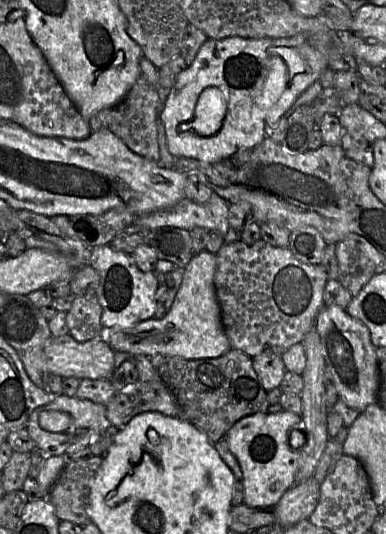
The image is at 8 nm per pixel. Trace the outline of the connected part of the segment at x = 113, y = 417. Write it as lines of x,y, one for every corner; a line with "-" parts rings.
160,378
128,385
117,391
106,404
106,417
110,424
122,428
135,416
155,411
167,416
183,417
174,396

